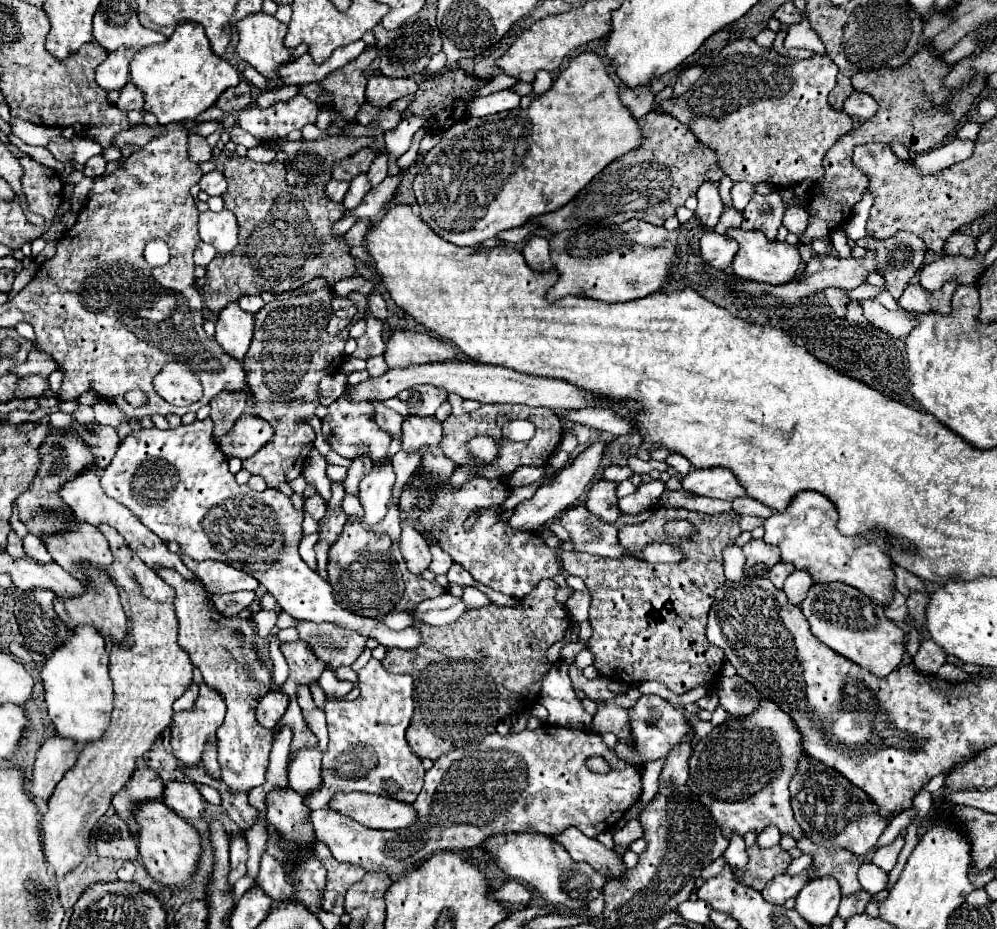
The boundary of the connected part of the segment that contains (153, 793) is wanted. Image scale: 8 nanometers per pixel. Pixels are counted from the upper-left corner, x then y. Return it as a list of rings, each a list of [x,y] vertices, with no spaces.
[[[138,762],[138,768],[134,768],[130,780],[122,786],[120,792],[112,796],[112,806],[122,820],[134,824],[132,814],[136,804],[142,800],[162,800],[162,792],[164,780],[146,762]]]

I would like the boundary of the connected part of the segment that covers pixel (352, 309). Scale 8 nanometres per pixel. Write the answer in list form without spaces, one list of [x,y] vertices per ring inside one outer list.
[[[334,298],[332,300],[332,312],[334,312],[334,326],[330,326],[330,334],[336,336],[338,332],[342,332],[354,318],[356,314],[356,306],[350,302],[350,300],[340,300],[340,298]]]

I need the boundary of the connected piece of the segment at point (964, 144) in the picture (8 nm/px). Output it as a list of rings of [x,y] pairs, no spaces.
[[[954,138],[952,142],[938,146],[930,152],[910,156],[908,162],[918,170],[918,174],[938,174],[962,160],[966,160],[974,152],[974,142],[972,140],[958,140]]]

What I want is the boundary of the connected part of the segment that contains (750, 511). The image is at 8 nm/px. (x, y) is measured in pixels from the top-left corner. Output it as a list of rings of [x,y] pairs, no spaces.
[[[748,496],[734,500],[734,502],[732,502],[732,510],[734,510],[734,512],[740,512],[740,514],[748,514],[748,516],[758,516],[758,518],[762,518],[762,520],[766,520],[766,518],[770,518],[770,516],[774,514],[772,508],[768,508],[768,506],[760,504],[760,502],[756,502],[754,498],[748,498]]]

